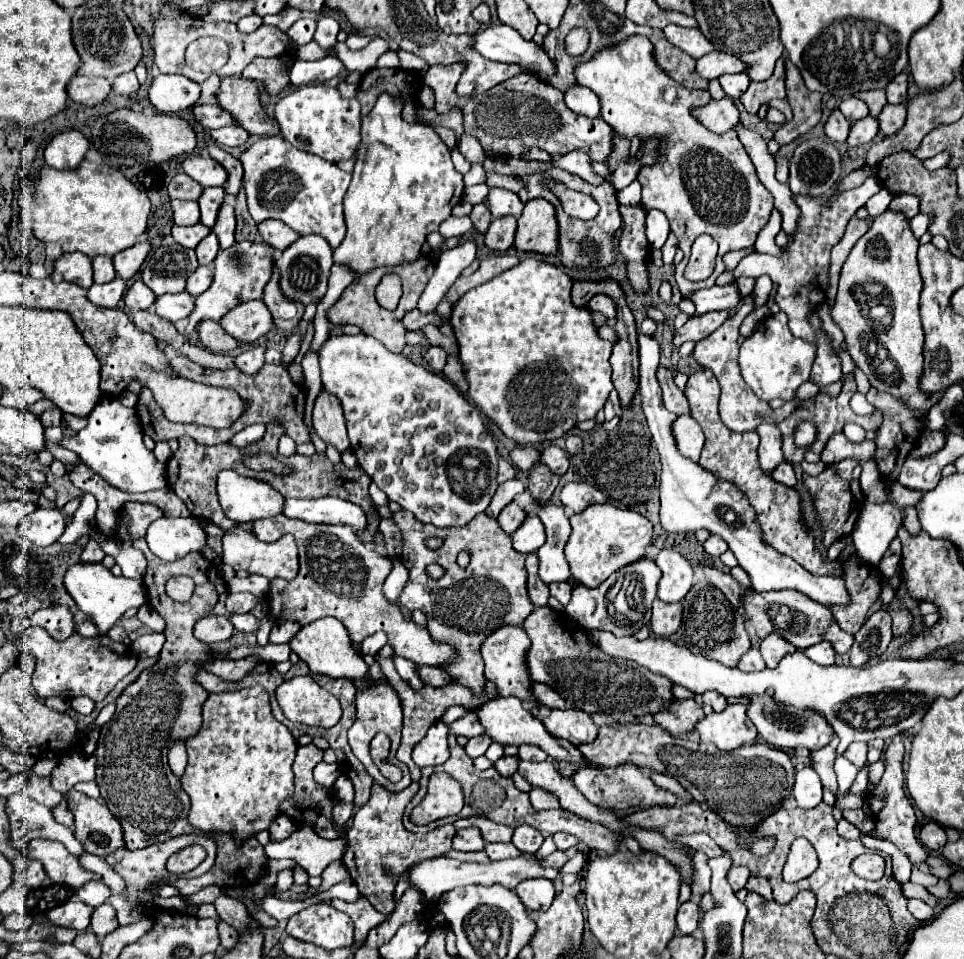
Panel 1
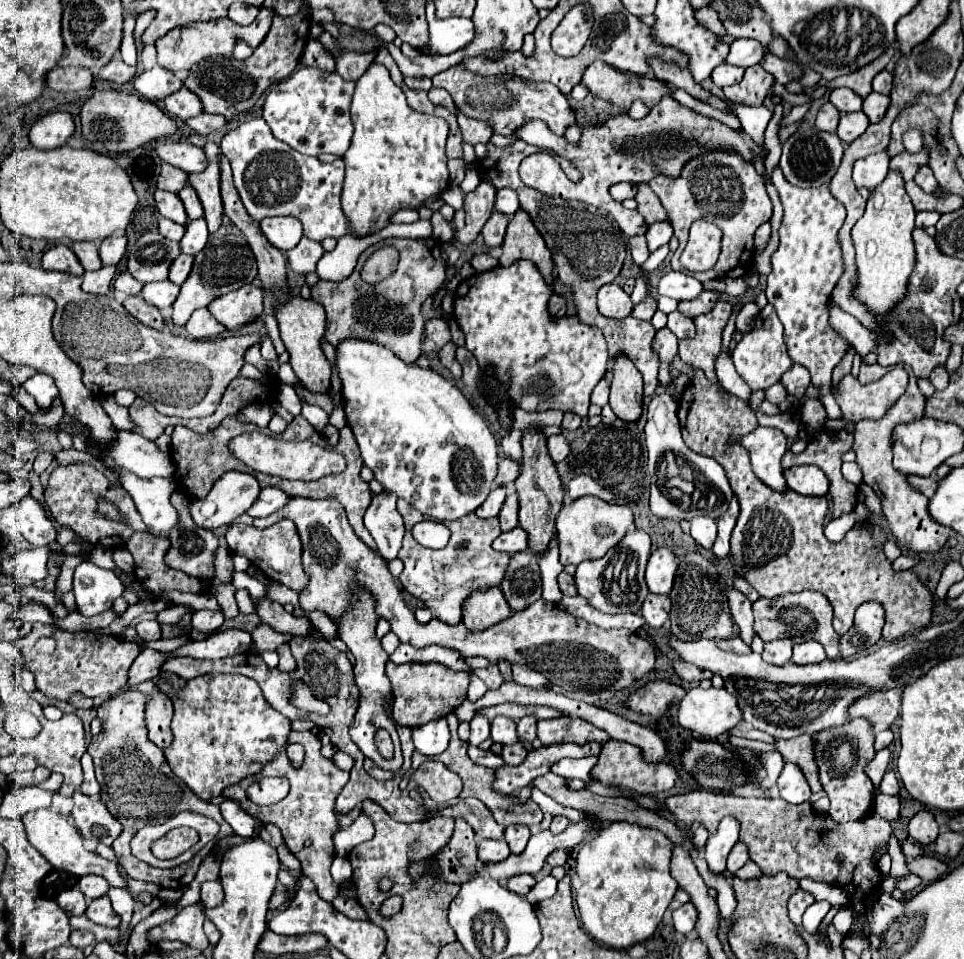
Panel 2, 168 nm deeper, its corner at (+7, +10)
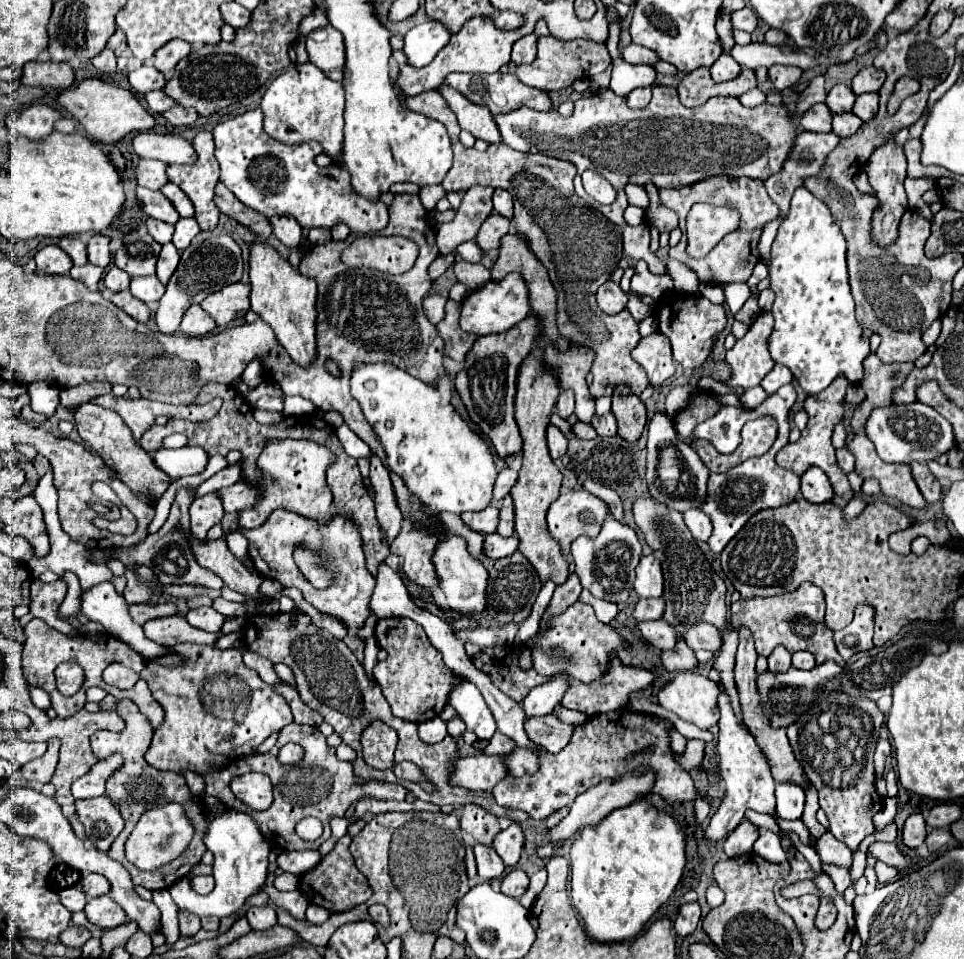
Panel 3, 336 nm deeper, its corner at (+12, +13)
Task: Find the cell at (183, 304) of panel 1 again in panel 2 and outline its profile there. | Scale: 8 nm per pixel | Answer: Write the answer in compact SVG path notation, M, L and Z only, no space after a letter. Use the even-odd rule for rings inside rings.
M164 280L164 282L146 284L140 294L148 304L154 304L156 308L168 308L174 304L178 290L180 290L180 286L174 286L170 280Z

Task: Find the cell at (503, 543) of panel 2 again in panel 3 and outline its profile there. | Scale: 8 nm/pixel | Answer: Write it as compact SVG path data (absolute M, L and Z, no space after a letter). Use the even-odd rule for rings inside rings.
M497 533L487 535L485 543L483 543L483 551L489 559L501 559L501 557L509 557L519 545L517 537L501 537Z

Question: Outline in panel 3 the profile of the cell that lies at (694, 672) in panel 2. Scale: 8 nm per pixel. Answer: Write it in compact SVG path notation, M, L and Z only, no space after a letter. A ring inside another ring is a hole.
M677 635L675 649L661 651L661 661L667 671L689 671L689 669L697 667L695 653L687 647L687 643L681 635Z

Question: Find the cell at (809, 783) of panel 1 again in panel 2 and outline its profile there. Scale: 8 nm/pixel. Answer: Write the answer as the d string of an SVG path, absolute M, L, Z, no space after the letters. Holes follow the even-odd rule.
M788 762L776 784L780 788L780 796L790 804L802 804L802 802L810 800L810 796L812 796L812 790L798 764Z

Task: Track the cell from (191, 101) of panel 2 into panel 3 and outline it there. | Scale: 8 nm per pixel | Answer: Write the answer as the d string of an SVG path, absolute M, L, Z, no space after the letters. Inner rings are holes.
M151 91L145 95L145 103L147 107L153 111L153 113L161 113L161 111L167 111L175 105L175 101L171 97L167 97L163 91Z

